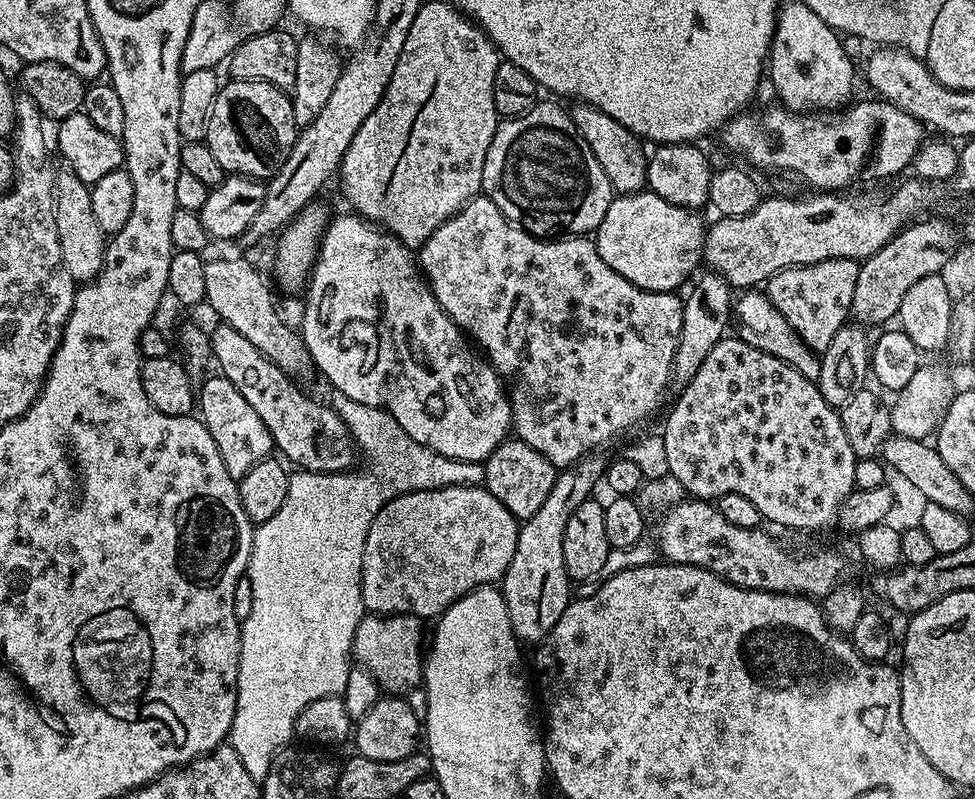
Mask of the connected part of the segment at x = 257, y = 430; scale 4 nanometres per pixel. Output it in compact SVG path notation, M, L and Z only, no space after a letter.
M219 374L210 376L198 388L198 416L204 421L206 430L210 430L210 438L214 438L214 446L218 446L222 462L226 462L226 470L240 481L255 464L269 459L274 448L270 430L266 430L266 425L250 407L250 402L246 402L246 398L234 390L234 382Z

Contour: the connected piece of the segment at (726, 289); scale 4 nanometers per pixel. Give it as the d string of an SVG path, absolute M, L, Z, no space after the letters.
M708 270L705 273L705 276L689 290L688 296L683 297L682 334L678 338L678 350L674 354L670 381L671 387L676 390L684 388L690 382L690 378L698 374L698 366L706 362L710 350L714 350L714 346L718 346L718 342L724 339L734 316L732 285L725 282L718 272Z

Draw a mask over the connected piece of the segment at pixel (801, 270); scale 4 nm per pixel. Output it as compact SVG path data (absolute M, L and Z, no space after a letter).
M830 258L826 262L799 264L796 268L787 268L776 272L768 279L766 295L768 301L790 322L790 326L806 342L813 352L822 354L826 346L838 334L843 324L849 323L854 285L858 282L860 264L846 258Z

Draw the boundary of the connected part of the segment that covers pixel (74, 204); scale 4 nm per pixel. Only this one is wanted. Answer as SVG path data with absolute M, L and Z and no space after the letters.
M60 170L56 174L54 191L58 246L62 250L64 269L72 275L73 281L90 282L100 273L106 247L106 233L102 230L102 226L98 226L98 218L94 218L92 189L72 172Z

